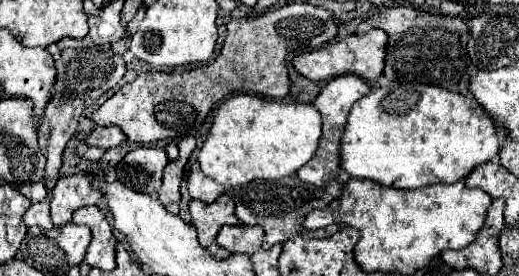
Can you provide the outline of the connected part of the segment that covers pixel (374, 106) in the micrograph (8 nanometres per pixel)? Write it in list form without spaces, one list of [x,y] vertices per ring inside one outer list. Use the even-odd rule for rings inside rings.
[[[399,81],[377,87],[357,101],[349,113],[341,139],[341,167],[351,177],[371,179],[395,189],[419,189],[433,183],[451,185],[463,181],[477,165],[491,161],[497,153],[499,139],[495,123],[475,99],[433,85]]]

